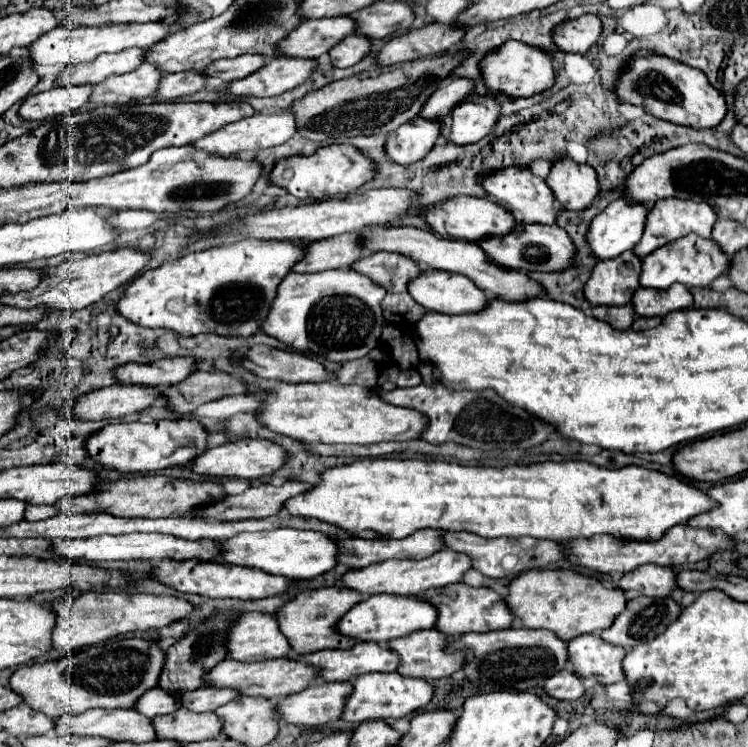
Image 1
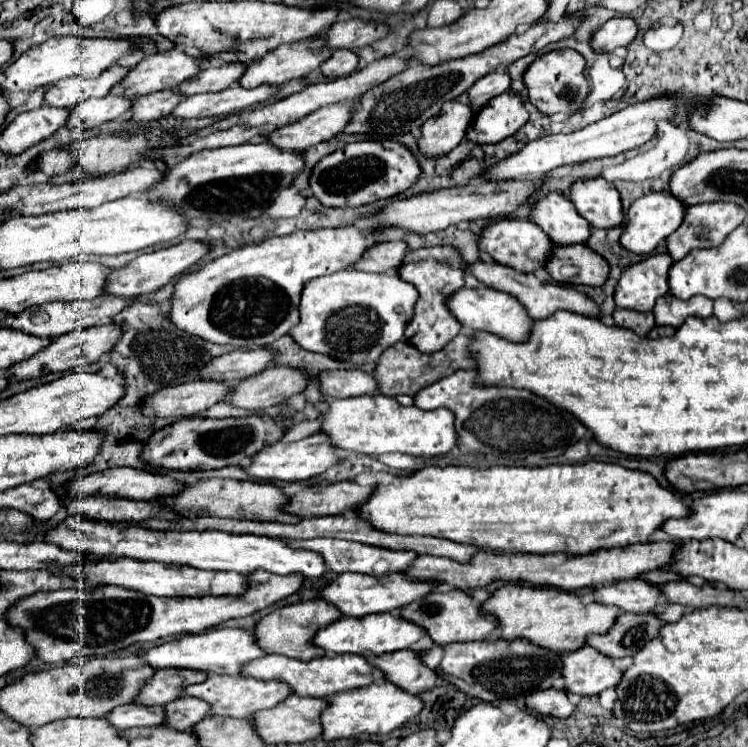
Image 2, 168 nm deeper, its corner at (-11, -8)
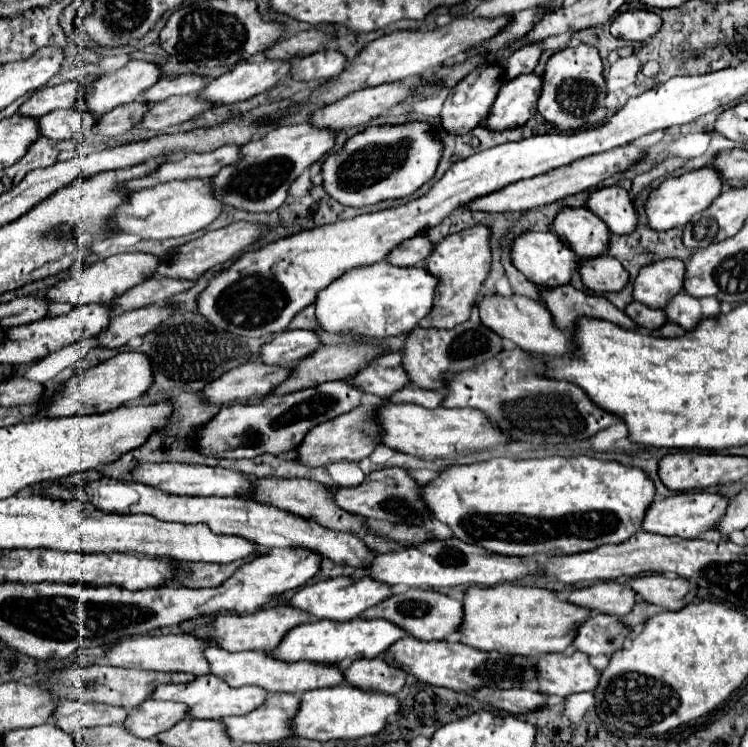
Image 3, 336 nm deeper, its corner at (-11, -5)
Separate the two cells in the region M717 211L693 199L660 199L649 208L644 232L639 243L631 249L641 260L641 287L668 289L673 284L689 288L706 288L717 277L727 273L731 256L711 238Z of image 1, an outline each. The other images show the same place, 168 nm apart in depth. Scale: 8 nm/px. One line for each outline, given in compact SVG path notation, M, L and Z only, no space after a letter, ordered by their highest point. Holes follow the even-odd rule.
M660 199L649 208L642 238L631 251L635 252L641 260L659 247L689 234L696 234L704 239L711 238L712 228L717 218L719 218L717 211L706 203L693 201L693 199Z
M689 234L672 241L641 259L642 272L639 276L641 287L668 289L673 284L682 284L689 288L706 288L717 277L727 273L731 256L724 252L712 238L704 239Z

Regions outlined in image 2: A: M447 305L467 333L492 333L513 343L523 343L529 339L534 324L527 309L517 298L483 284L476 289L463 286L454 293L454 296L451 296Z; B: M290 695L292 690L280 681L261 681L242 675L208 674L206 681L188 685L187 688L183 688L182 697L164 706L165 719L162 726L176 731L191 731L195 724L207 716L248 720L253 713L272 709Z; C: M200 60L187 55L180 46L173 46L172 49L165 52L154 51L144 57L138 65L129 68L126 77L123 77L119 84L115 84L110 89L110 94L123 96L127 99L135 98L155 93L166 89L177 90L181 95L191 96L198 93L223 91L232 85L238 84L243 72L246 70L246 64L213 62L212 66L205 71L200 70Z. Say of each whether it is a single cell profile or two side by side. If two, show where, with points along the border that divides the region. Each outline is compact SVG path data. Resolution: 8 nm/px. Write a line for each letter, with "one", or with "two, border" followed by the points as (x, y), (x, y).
A: one
B: two, border (182, 696), (202, 698), (209, 705), (209, 715)
C: two, border (199, 69), (196, 74), (183, 80), (176, 89)

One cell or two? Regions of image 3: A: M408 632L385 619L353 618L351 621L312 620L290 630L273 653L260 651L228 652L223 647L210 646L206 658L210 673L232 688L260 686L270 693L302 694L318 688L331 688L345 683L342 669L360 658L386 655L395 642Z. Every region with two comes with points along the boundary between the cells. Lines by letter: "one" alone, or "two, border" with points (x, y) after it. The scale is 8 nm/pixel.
A: two, border (270, 654), (286, 661), (307, 659), (326, 663), (335, 662), (342, 668)

